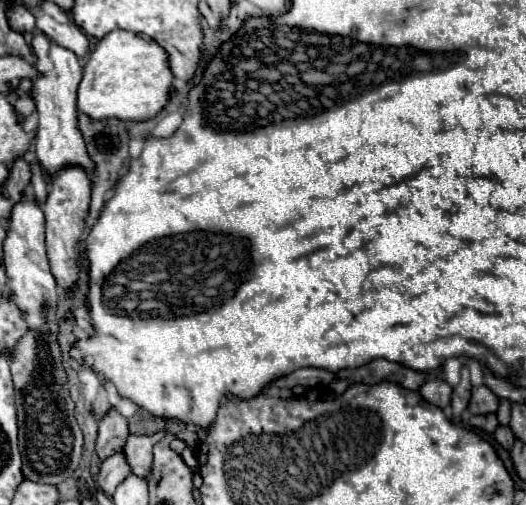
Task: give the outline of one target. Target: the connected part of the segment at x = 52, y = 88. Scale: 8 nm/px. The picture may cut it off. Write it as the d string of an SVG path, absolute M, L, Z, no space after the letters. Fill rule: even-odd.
M43 32L33 36L31 50L35 56L33 66L39 72L39 76L33 78L29 92L39 116L39 128L35 134L37 160L49 174L51 170L59 170L59 166L67 166L67 162L75 162L75 166L83 166L87 172L91 172L91 158L87 158L87 148L83 136L79 134L75 110L75 90L79 86L79 78L83 76L81 62L71 50L55 44Z

